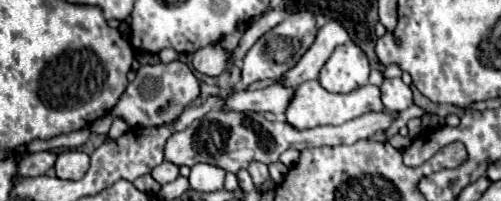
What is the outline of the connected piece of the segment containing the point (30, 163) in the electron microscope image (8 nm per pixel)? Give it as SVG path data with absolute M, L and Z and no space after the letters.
M52 151L46 153L32 153L26 159L18 163L18 175L20 177L40 177L46 175L48 169L52 169L56 161L56 155Z

